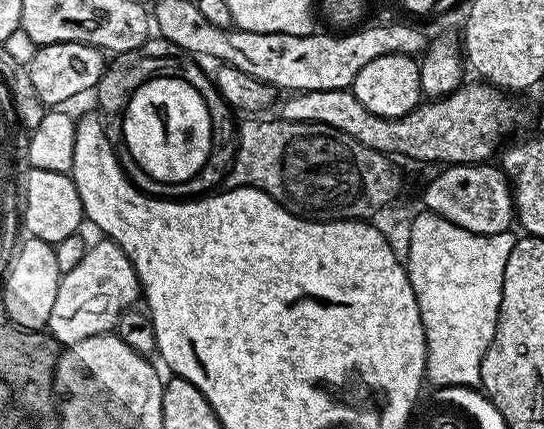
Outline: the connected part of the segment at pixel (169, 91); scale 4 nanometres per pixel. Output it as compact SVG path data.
M167 75L159 76L156 80L149 80L139 90L135 90L135 94L129 100L129 104L125 108L123 117L123 144L129 147L128 155L143 171L147 173L153 180L159 180L163 184L183 184L191 179L200 168L208 162L209 152L212 150L212 124L208 114L208 108L203 98L194 90L185 80L176 76Z

